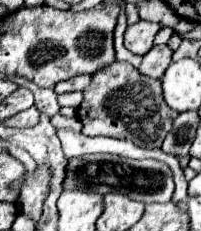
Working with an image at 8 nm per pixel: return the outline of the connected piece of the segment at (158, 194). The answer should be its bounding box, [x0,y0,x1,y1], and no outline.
[64,155,174,203]

